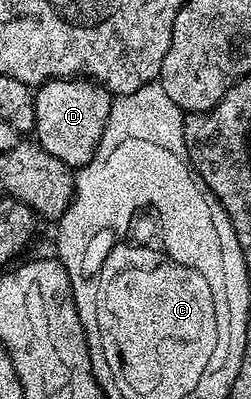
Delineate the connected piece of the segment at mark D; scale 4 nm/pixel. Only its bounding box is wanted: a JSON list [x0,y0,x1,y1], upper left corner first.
[33,79,114,171]

